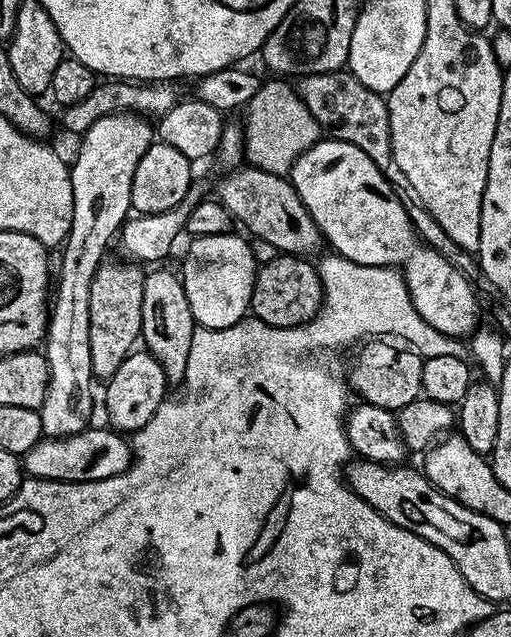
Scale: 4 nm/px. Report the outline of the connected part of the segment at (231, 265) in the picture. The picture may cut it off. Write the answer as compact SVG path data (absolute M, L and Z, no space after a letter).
M231 232L229 234L221 234L220 236L204 236L203 238L193 239L189 244L190 247L186 250L186 259L182 262L182 270L180 269L180 277L182 283L184 284L184 292L188 292L188 305L192 307L192 316L194 317L195 323L198 326L203 326L204 328L228 328L232 324L236 324L239 320L247 317L248 311L250 310L250 297L254 291L254 276L256 273L256 263L254 257L252 256L252 248L250 247L250 242L247 239L242 239L243 235L238 232Z

